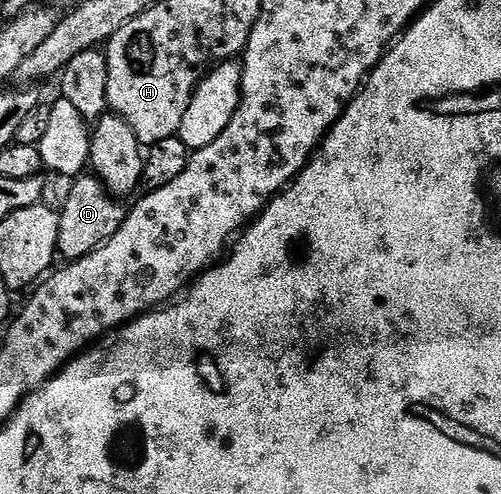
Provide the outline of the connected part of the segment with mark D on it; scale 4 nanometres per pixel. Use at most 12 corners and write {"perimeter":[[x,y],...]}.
{"perimeter":[[94,175],[59,206],[57,254],[77,261],[122,227],[126,205]]}

